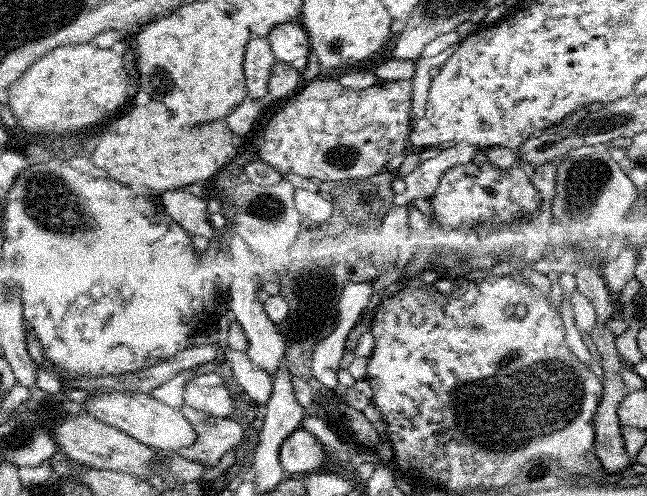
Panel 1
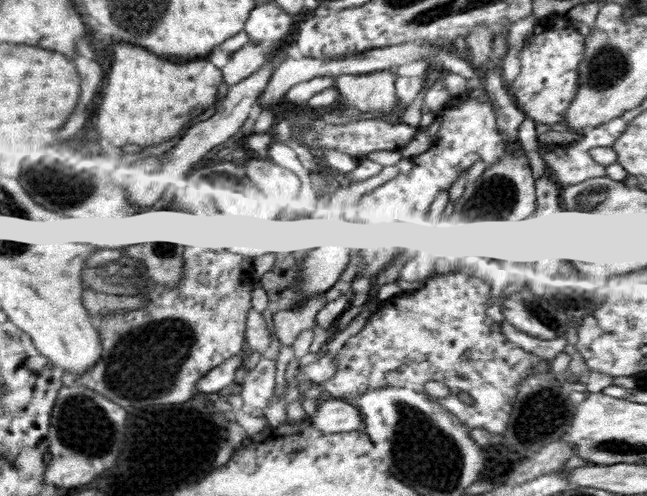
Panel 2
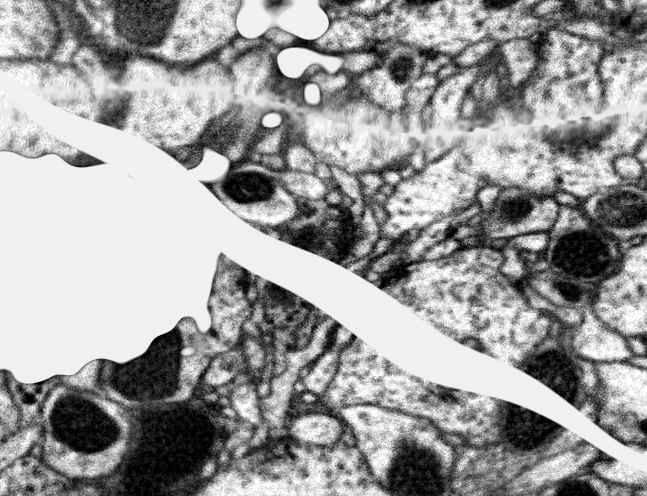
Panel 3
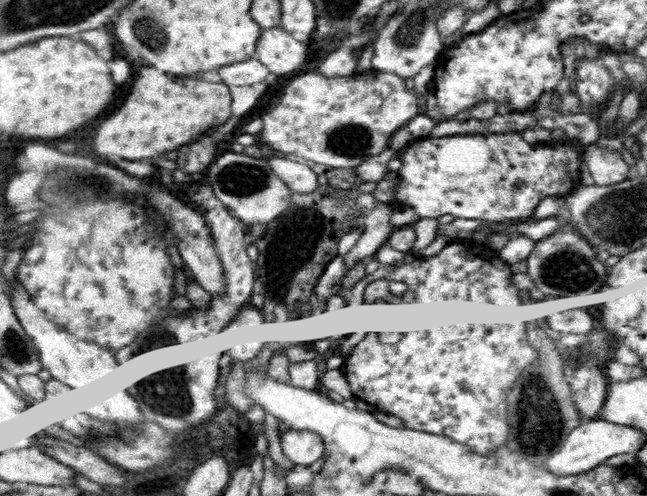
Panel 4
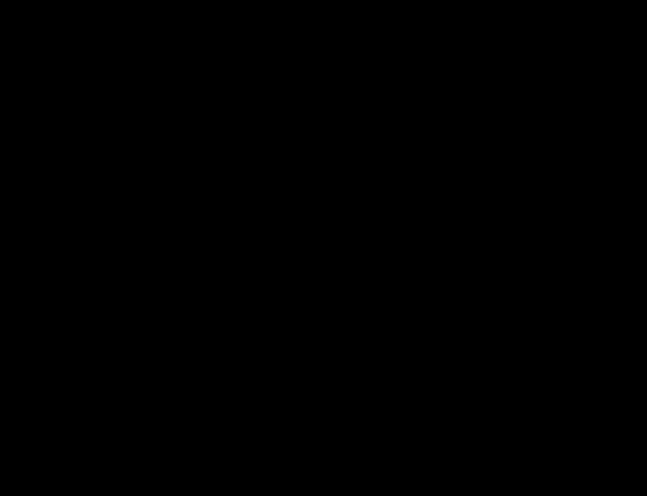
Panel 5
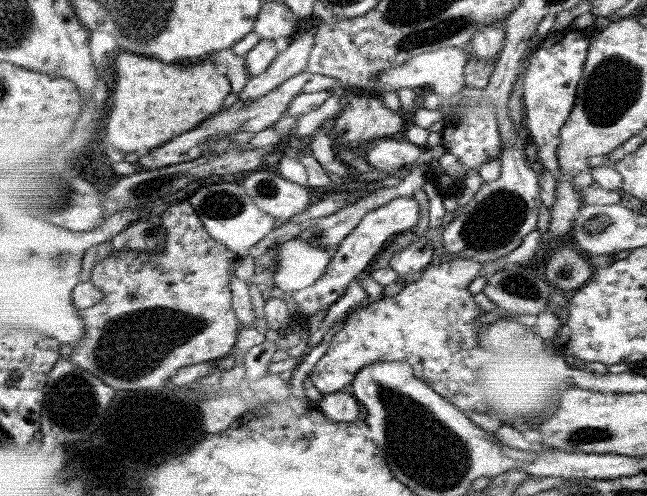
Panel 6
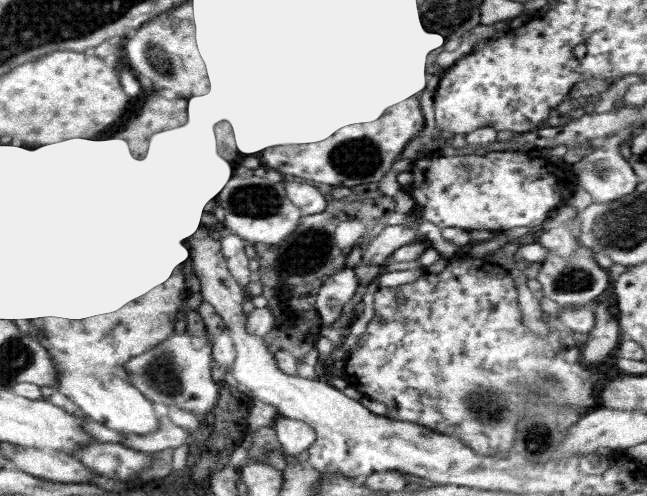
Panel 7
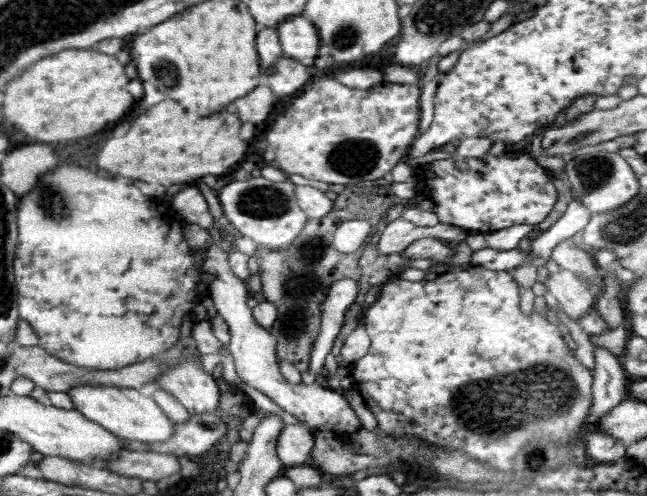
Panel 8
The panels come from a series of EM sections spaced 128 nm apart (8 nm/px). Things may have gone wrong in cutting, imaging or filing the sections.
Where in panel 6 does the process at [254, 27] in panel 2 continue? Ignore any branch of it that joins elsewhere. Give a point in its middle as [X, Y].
[275, 21]

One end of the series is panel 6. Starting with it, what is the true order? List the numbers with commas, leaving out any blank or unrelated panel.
6, 2, 3, 4, 7, 8, 1

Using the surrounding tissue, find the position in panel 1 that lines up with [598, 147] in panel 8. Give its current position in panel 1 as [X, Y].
[591, 147]

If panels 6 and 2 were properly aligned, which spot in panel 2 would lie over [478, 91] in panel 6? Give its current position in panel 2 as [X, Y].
[471, 73]

